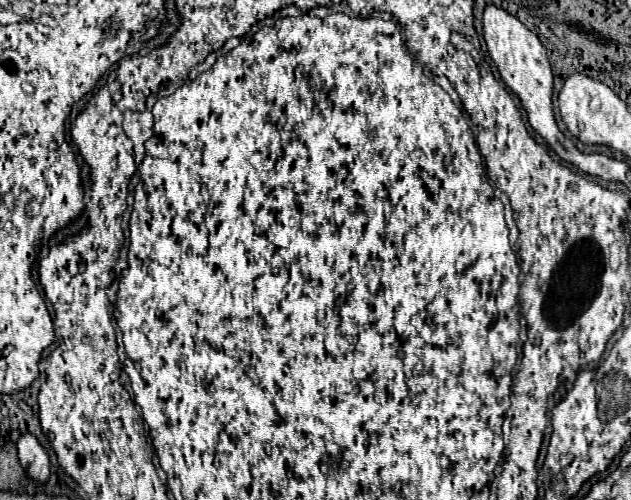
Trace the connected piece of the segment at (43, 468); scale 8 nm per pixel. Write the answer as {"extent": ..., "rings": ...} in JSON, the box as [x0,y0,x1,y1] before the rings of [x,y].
{"extent":[18,434,50,484],"rings":[[[24,434],[18,440],[18,458],[22,468],[40,484],[46,484],[50,478],[50,458],[42,444],[32,434]]]}

